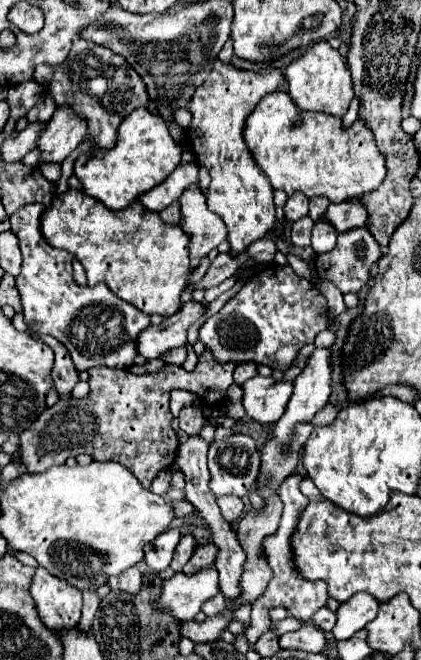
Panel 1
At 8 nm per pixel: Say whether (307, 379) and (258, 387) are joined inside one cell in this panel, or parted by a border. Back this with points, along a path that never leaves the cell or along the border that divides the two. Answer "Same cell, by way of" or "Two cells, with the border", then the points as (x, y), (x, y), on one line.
Two cells, with the border (271, 427), (284, 415), (286, 406), (289, 402), (289, 397), (292, 395), (293, 392), (293, 381)

